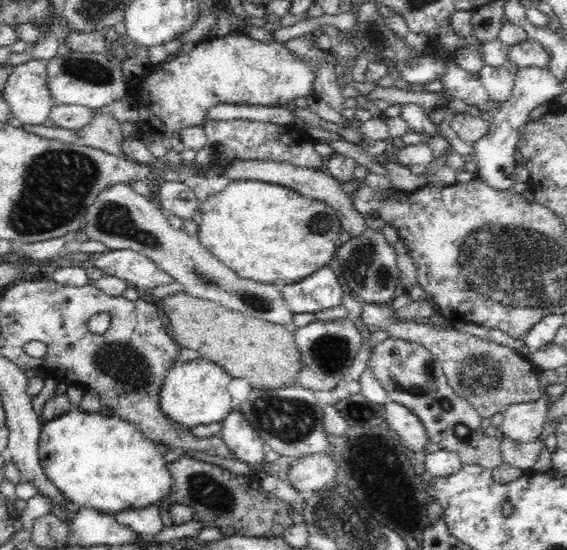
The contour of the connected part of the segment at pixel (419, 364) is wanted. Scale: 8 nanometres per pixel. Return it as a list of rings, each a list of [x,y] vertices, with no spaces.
[[[387,337],[371,348],[366,367],[367,365],[374,372],[374,377],[380,381],[380,385],[386,390],[387,396],[392,401],[406,405],[414,415],[418,416],[429,441],[436,442],[444,450],[456,452],[464,465],[477,464],[492,470],[502,464],[504,460],[501,455],[500,435],[489,437],[484,433],[485,428],[482,427],[482,421],[480,415],[476,413],[476,409],[449,386],[440,359],[435,357],[425,346]]]

